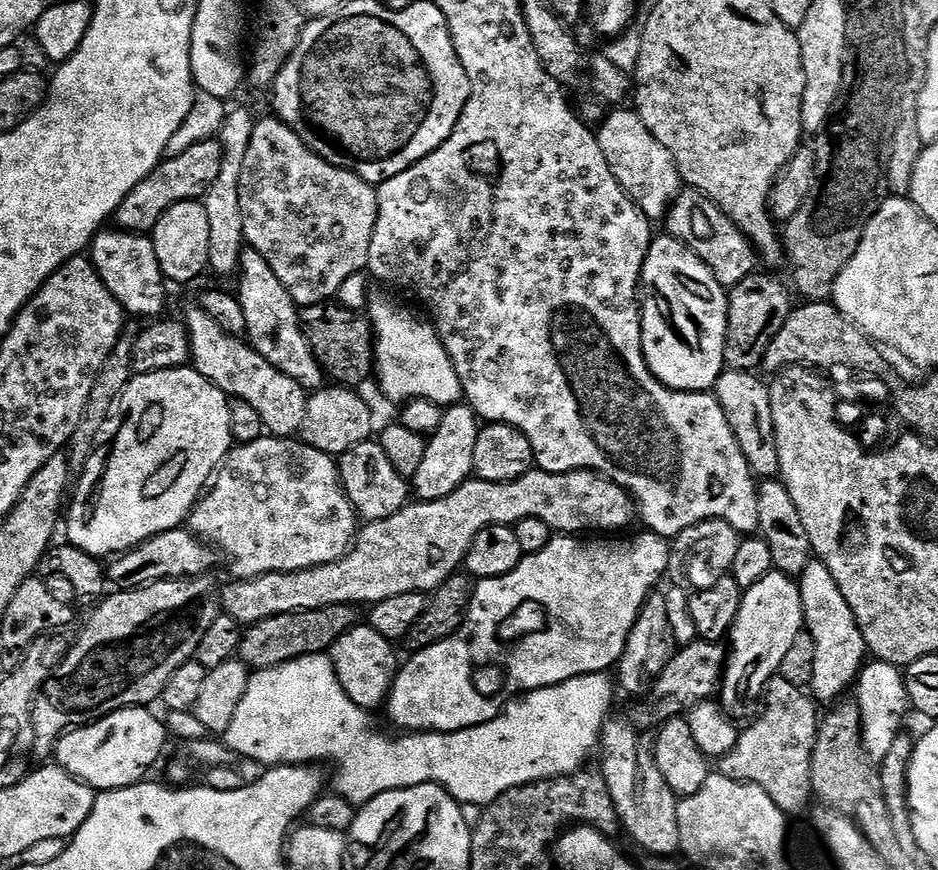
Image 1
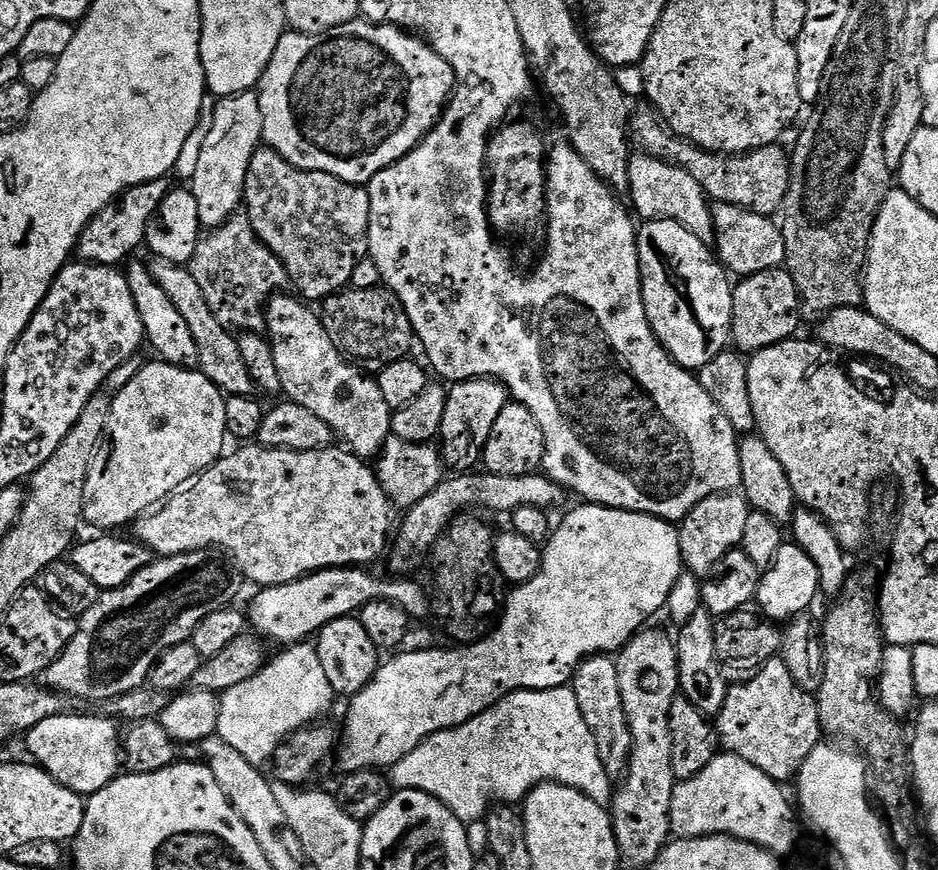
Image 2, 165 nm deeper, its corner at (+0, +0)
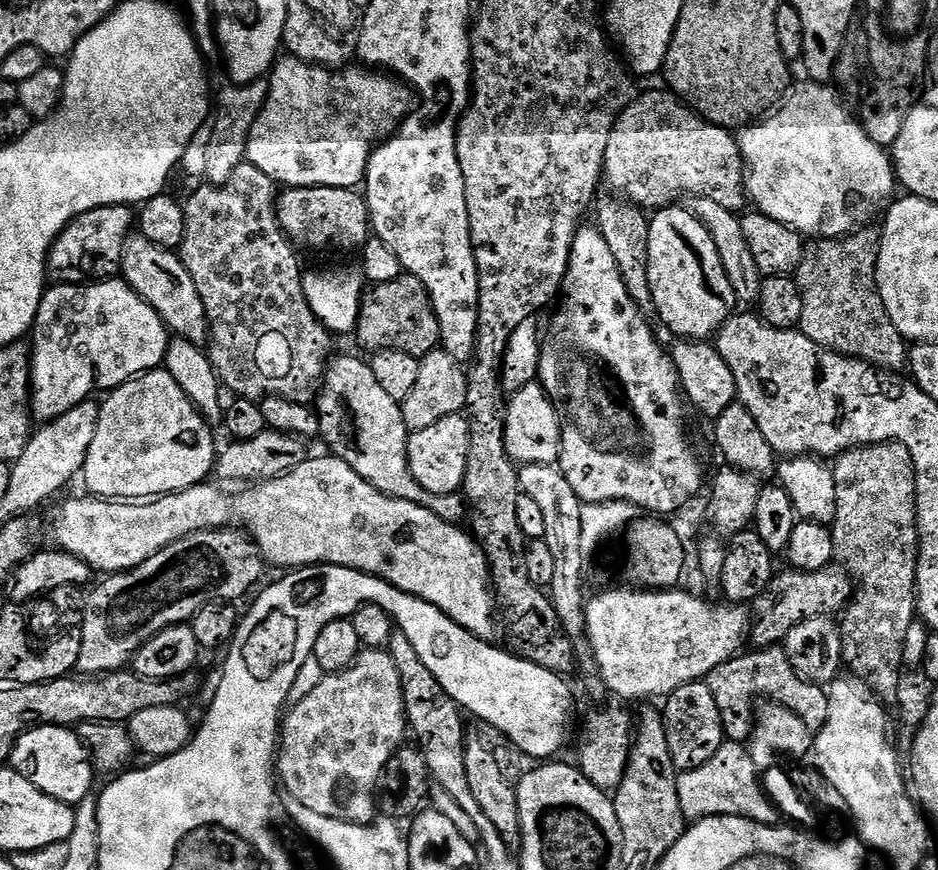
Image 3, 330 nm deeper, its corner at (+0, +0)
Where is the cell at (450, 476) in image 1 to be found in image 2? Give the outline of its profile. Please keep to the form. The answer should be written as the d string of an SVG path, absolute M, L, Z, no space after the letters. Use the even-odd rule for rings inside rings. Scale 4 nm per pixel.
M491 378L461 380L448 388L446 414L442 414L438 437L438 447L440 455L444 457L445 469L456 474L468 474L475 469L472 468L475 464L481 463L486 438L490 438L490 430L494 430L494 421L509 403L508 389L500 381Z

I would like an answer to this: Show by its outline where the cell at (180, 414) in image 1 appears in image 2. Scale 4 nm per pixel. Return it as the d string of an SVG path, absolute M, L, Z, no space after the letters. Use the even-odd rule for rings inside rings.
M145 363L144 369L122 391L115 393L112 401L106 442L101 443L86 478L84 524L93 524L96 530L120 530L123 524L131 525L173 492L181 491L189 481L216 463L225 451L224 440L228 436L225 393L199 370L155 363Z

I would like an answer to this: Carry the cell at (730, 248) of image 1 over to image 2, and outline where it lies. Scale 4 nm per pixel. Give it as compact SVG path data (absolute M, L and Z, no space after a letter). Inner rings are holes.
M716 204L712 217L716 227L715 255L733 277L753 276L762 270L783 265L786 258L786 238L783 227L777 221L775 224L772 216L763 216L733 204Z

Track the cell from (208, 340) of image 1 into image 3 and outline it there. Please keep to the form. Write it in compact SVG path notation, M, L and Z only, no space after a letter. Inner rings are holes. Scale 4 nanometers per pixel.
M133 234L128 237L124 247L122 276L130 287L162 317L169 333L201 346L209 343L206 306L202 306L198 286L194 286L194 278L190 278L186 266L175 251L159 248L146 237Z

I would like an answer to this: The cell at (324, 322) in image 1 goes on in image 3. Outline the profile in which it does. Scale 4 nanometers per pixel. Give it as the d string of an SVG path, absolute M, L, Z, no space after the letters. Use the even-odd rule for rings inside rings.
M402 274L394 282L373 284L360 298L354 337L368 354L402 350L417 358L441 347L440 327L430 294L418 278Z

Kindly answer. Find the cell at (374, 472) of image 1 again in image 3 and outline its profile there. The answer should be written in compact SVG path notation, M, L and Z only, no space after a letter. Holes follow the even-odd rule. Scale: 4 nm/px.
M464 414L447 416L426 430L418 430L408 437L408 465L412 480L430 494L450 496L459 493L466 478L466 458L470 454L470 426Z

